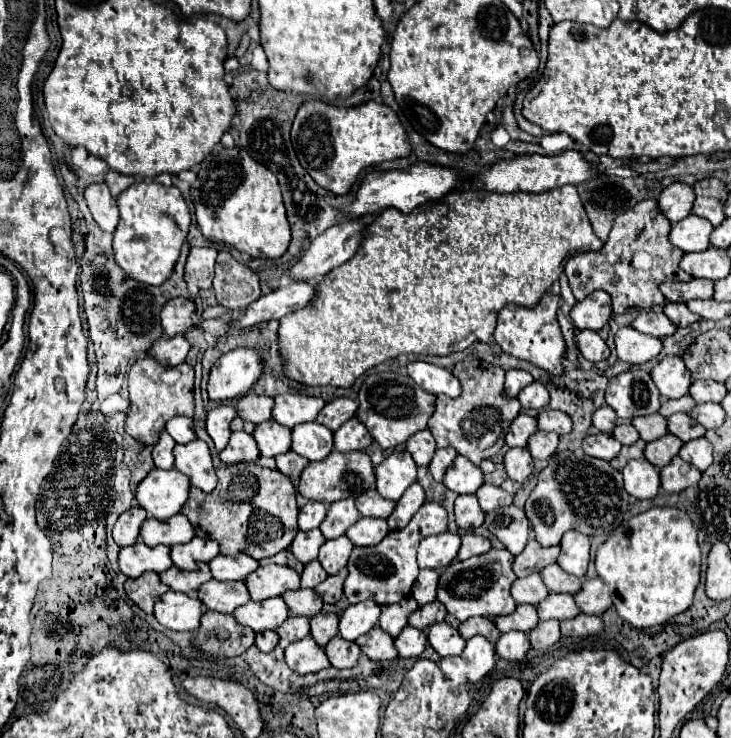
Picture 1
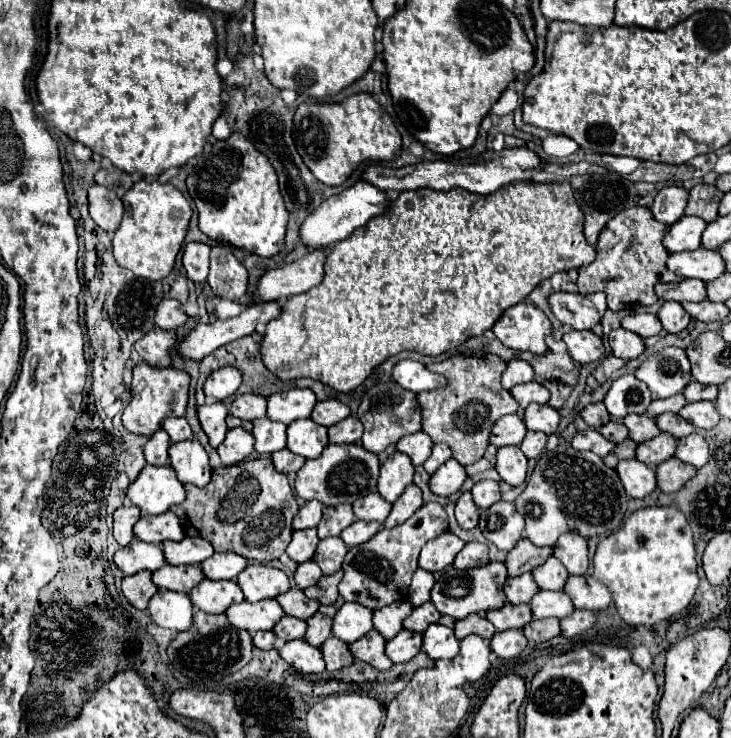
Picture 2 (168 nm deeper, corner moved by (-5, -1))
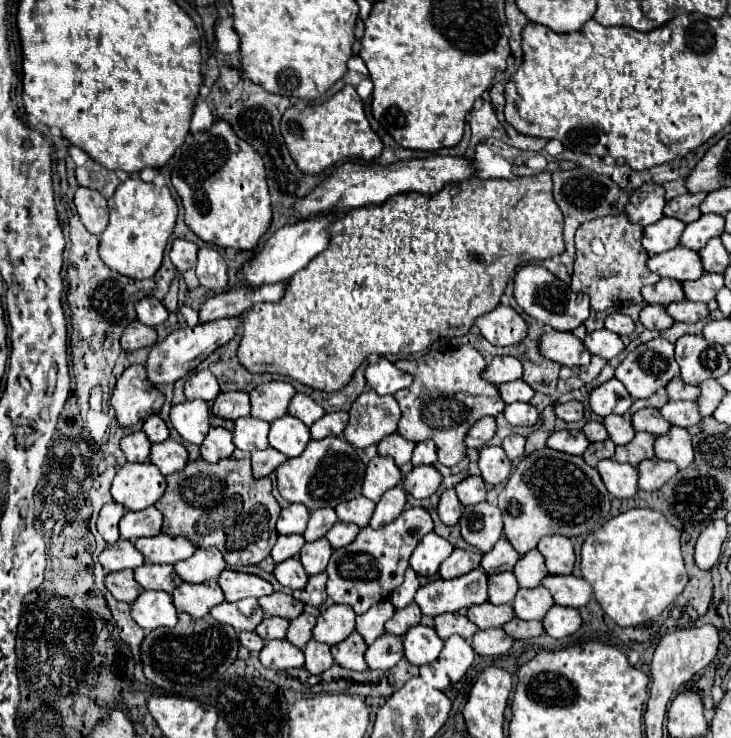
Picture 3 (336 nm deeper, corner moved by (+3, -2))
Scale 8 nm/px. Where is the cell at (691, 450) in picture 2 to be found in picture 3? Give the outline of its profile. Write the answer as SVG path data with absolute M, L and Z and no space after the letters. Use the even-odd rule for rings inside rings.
M670 427L666 435L656 437L654 455L658 459L666 459L678 465L678 469L686 469L694 457L690 433L682 427Z

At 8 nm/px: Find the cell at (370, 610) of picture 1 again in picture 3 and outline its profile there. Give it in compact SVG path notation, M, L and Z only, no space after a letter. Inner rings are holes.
M330 605L318 615L316 627L312 629L312 637L320 643L336 645L354 631L354 619L356 613L348 605Z

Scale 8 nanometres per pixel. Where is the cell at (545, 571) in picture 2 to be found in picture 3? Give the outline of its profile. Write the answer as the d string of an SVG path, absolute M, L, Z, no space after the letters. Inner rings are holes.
M532 549L530 553L522 555L518 559L518 565L514 567L514 575L516 575L516 581L520 587L538 587L542 583L542 579L548 575L542 553Z

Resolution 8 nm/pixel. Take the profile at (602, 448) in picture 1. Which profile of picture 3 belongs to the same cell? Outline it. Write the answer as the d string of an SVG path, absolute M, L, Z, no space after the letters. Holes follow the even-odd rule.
M562 429L562 431L554 431L546 445L550 449L556 449L556 451L562 451L562 453L570 453L570 455L582 455L586 451L586 447L590 445L590 441L584 437L582 431L568 431L568 429Z

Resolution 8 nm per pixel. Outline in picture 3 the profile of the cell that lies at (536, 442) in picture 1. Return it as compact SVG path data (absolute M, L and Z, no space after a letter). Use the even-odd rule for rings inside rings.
M508 435L504 441L502 441L502 449L504 449L504 453L508 455L508 459L512 461L512 463L518 463L520 459L522 459L522 455L524 455L524 445L526 445L526 439L522 437L522 435Z

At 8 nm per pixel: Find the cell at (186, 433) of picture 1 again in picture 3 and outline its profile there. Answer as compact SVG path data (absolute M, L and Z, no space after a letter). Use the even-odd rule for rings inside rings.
M152 415L144 421L142 425L142 431L146 433L146 437L150 439L150 443L160 443L164 439L168 439L168 429L166 429L166 423L158 417L158 415Z

